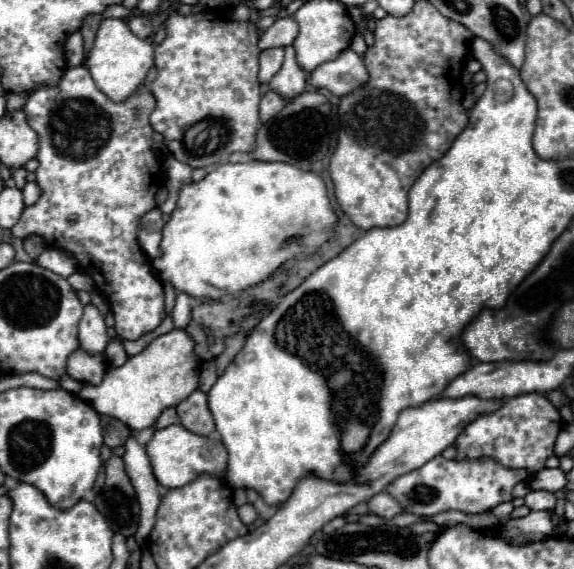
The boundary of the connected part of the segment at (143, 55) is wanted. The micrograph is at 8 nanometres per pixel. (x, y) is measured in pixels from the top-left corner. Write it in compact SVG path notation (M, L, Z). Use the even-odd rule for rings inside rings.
M104 18L102 24L100 24L100 28L98 28L98 32L96 32L92 50L88 52L88 58L86 58L84 66L92 74L96 86L106 96L110 96L114 102L122 102L130 94L134 94L138 86L144 84L146 72L154 66L152 52L154 52L152 44L146 42L146 40L142 40L142 38L138 38L138 36L134 36L130 32L126 20Z

